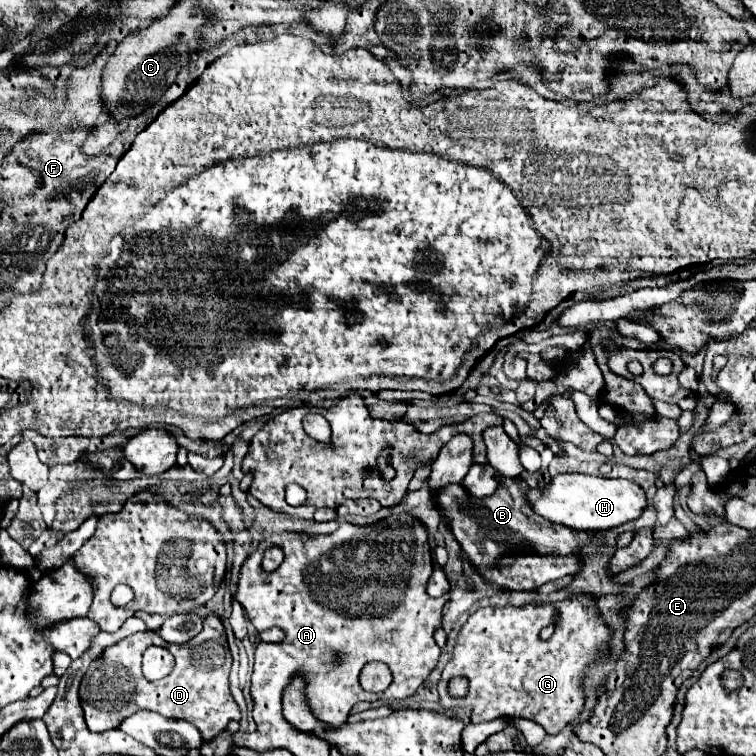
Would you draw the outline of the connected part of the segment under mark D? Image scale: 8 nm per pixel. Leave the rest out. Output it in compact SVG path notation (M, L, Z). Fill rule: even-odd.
M205 618L205 628L187 644L169 644L157 632L145 630L131 634L119 644L113 644L101 654L83 674L79 688L81 706L85 710L85 722L91 732L105 732L119 726L123 718L135 710L155 710L167 718L179 718L191 722L205 742L221 734L231 720L241 720L239 708L229 692L231 652L227 648L225 628L219 618ZM157 644L167 648L175 656L173 672L161 682L149 682L141 672L141 654L147 646Z

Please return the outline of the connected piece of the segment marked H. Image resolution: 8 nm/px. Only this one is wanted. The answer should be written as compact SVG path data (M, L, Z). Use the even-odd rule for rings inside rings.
M557 474L547 484L531 490L533 512L547 518L549 522L563 524L575 530L609 530L623 522L639 518L645 508L645 492L631 480L603 478L589 474Z

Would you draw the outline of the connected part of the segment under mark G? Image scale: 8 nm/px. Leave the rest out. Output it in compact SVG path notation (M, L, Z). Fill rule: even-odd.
M571 594L559 602L547 602L537 606L497 606L480 608L469 616L465 626L459 632L453 658L447 662L443 676L439 680L439 696L443 708L459 708L471 706L473 724L491 722L503 714L519 716L541 724L547 734L557 734L571 722L579 718L585 706L583 680L587 676L587 666L595 666L597 662L609 660L609 644L613 640L613 630L605 624L597 608L597 598L593 594ZM559 612L559 622L549 640L541 640L539 632L549 624L551 614ZM455 676L469 678L469 695L463 700L453 700L447 694L447 684Z

